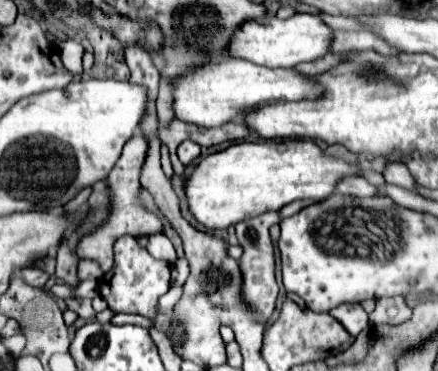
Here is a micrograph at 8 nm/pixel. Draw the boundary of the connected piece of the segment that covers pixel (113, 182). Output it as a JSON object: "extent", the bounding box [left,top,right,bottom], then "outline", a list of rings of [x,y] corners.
{"extent":[77,133,163,271],"outline":[[[143,133],[133,135],[125,143],[121,159],[117,161],[117,165],[111,169],[111,173],[105,179],[105,183],[109,187],[109,215],[107,215],[107,219],[103,219],[103,223],[97,229],[93,229],[85,237],[81,237],[77,243],[77,255],[81,259],[99,261],[103,271],[111,269],[111,265],[113,265],[113,243],[119,237],[123,237],[123,235],[155,235],[155,233],[161,233],[161,229],[163,229],[161,219],[155,213],[147,211],[147,207],[141,203],[139,173],[147,159],[147,151],[149,151],[149,141]]]}

